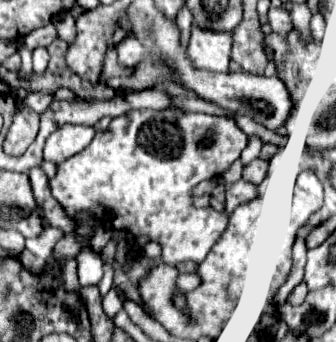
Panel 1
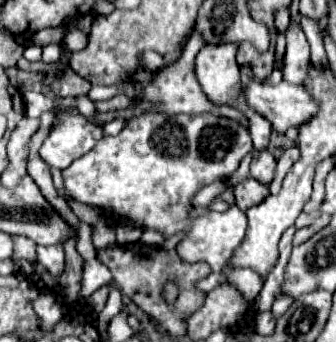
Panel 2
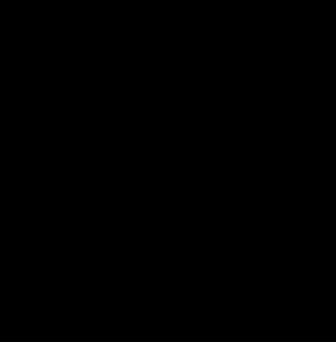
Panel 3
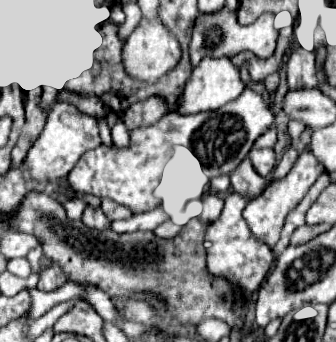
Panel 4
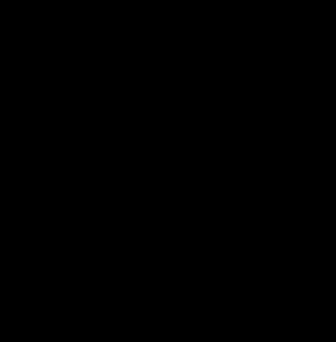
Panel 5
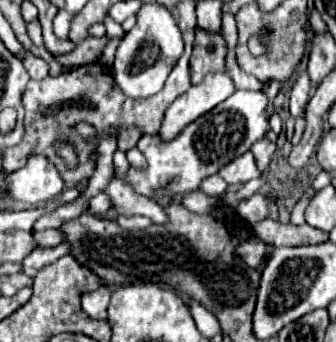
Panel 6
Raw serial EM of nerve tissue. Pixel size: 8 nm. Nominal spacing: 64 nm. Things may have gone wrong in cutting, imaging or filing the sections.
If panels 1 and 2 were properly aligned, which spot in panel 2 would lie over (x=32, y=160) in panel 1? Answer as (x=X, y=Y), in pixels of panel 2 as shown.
(x=37, y=162)

